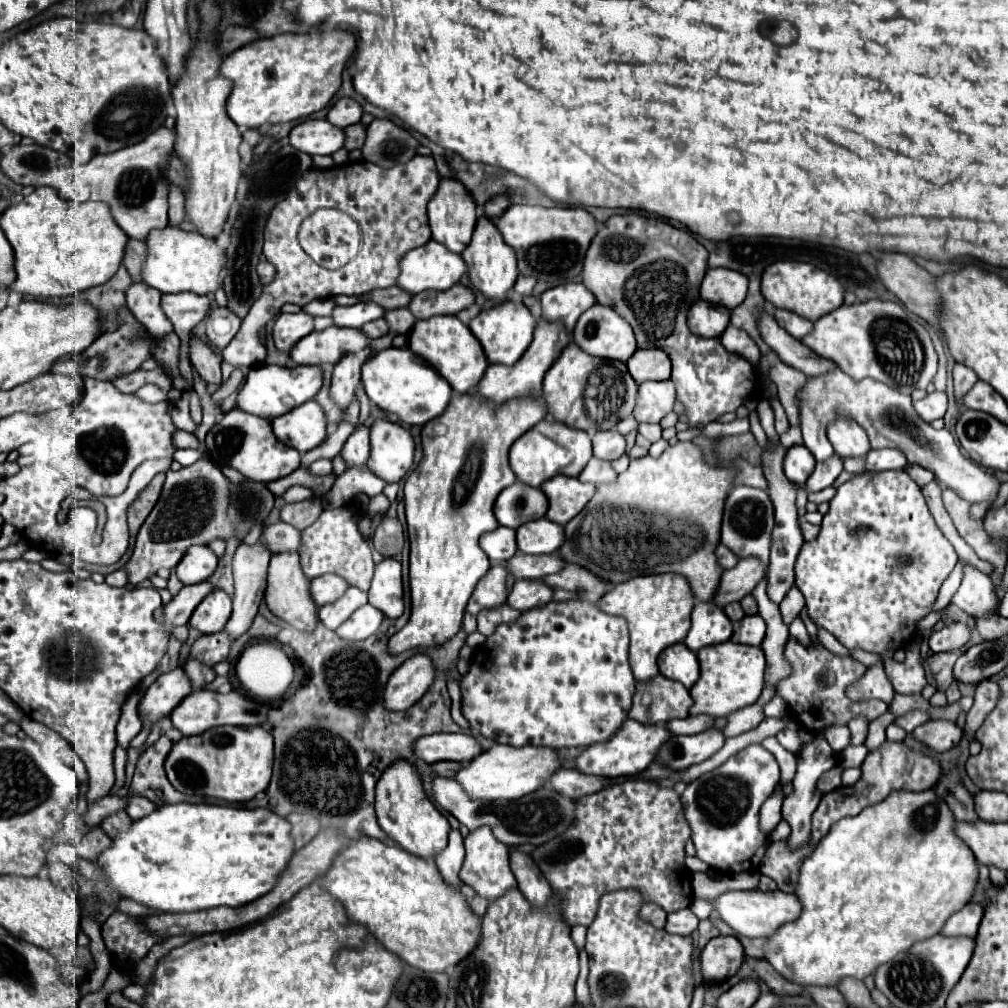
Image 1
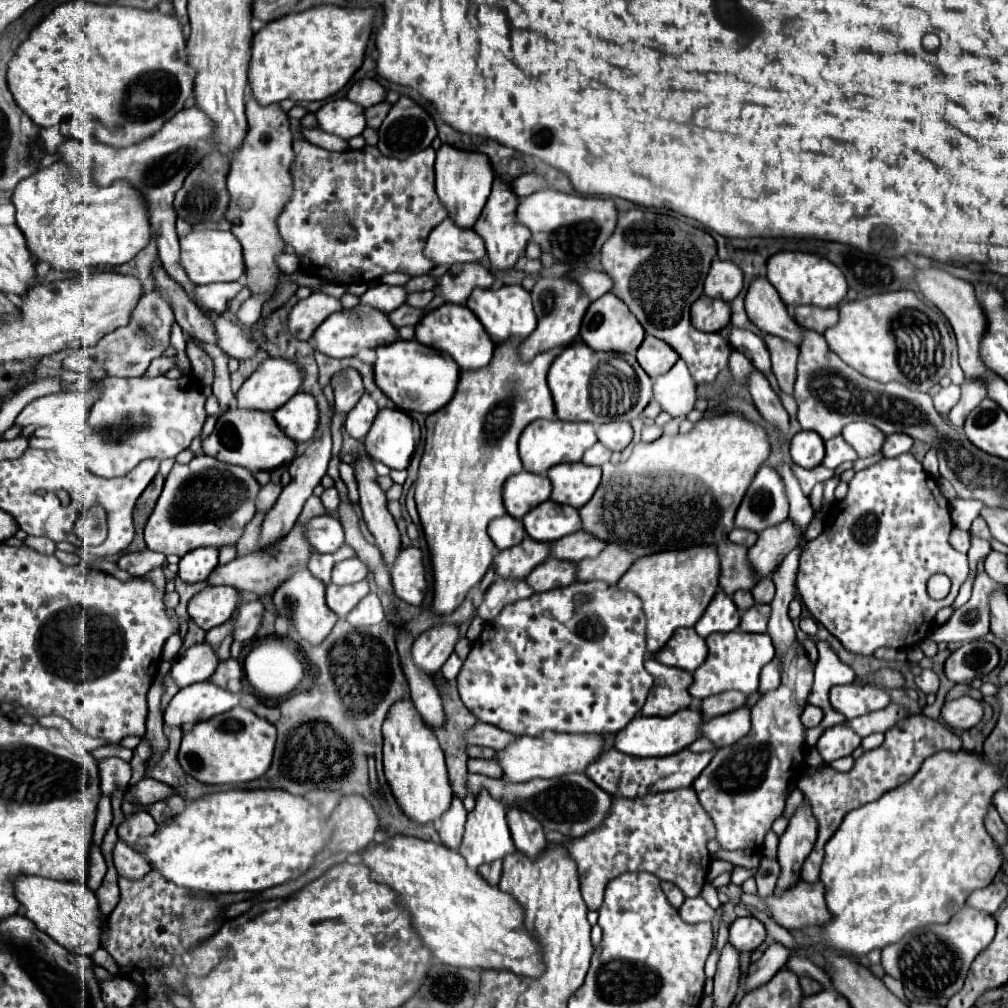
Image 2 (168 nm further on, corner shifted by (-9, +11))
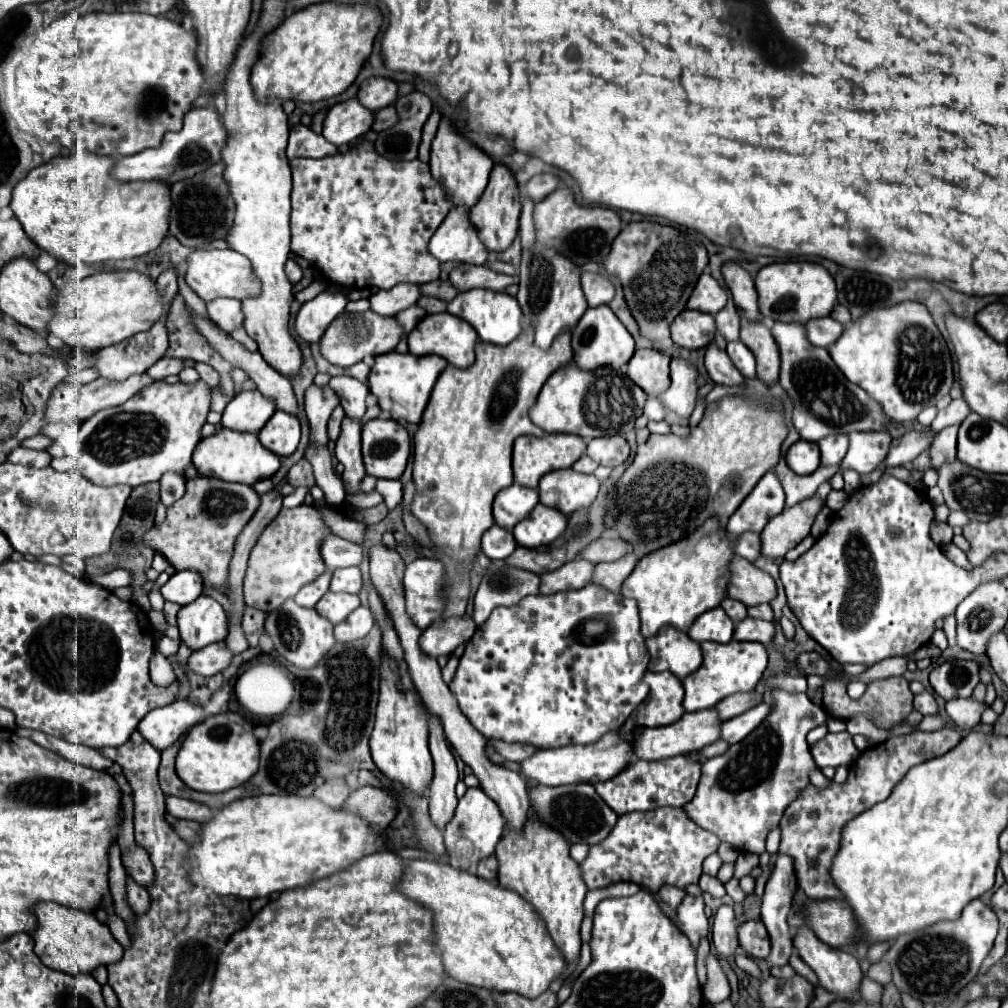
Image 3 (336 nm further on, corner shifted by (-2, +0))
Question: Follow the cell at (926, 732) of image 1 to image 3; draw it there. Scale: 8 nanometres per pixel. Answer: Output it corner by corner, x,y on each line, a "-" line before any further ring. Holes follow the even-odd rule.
952,699
946,703
946,713
958,729
970,731
972,727
976,727
980,723
978,711
982,715
984,707
986,707
986,703
978,703
974,699

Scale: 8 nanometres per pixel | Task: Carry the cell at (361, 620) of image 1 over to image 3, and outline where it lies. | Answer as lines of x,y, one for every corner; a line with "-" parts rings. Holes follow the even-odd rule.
358,607
352,615
348,615
346,621
338,623
334,627
334,637
340,643
348,643
354,639
362,639
368,635
368,631
374,625
374,617
368,607

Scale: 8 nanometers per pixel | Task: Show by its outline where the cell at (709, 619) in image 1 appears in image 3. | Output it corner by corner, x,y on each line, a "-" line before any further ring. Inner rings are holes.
714,607
706,613
702,613
692,627
688,629
690,639
702,643
702,641
716,641
716,643
728,643
732,641
732,631
734,623
732,619
724,613
724,609

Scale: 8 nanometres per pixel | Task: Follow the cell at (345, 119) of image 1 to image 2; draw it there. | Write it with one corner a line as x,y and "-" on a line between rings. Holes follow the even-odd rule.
371,78
355,82
351,86
351,90
347,92
347,98
357,102
357,104
361,104
363,108
369,108
373,104
383,102
385,96
387,96
387,90
377,80
371,80

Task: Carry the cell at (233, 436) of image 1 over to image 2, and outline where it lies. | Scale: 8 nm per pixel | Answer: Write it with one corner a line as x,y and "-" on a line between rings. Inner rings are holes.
231,408
219,416
215,430
203,440
203,452
227,464
259,472
259,470
275,470
279,466
289,464
295,458
295,442
279,430
277,422
269,412

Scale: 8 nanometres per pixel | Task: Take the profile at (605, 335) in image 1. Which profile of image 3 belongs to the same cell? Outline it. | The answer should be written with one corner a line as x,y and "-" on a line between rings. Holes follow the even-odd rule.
600,305
588,309
578,321
578,325
572,329
572,349
574,349
574,363
580,365
580,369
596,369
604,365
620,369
634,355
634,339
620,323
620,319
612,313
612,309
608,305

